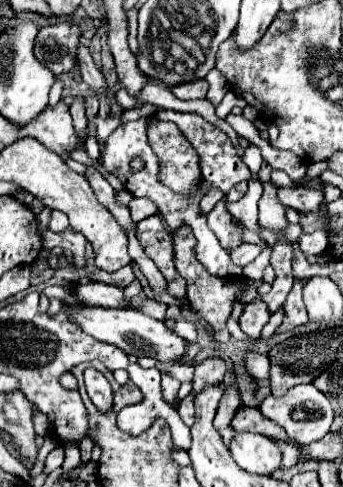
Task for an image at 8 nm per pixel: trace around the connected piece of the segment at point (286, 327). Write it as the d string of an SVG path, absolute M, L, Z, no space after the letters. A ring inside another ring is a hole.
M294 281L294 287L292 287L292 291L286 297L286 303L284 303L286 317L284 317L282 325L276 329L276 333L284 333L284 331L290 331L292 327L306 323L306 315L304 315L304 307L302 307L302 295L300 295L302 285L304 285L304 281Z

